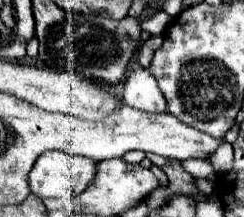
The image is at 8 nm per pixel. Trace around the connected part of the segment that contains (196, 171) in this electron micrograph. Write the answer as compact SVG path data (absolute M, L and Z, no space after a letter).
M184 160L182 166L194 178L210 178L210 180L214 180L218 176L214 172L214 168L210 166L210 162L206 162L206 160Z

